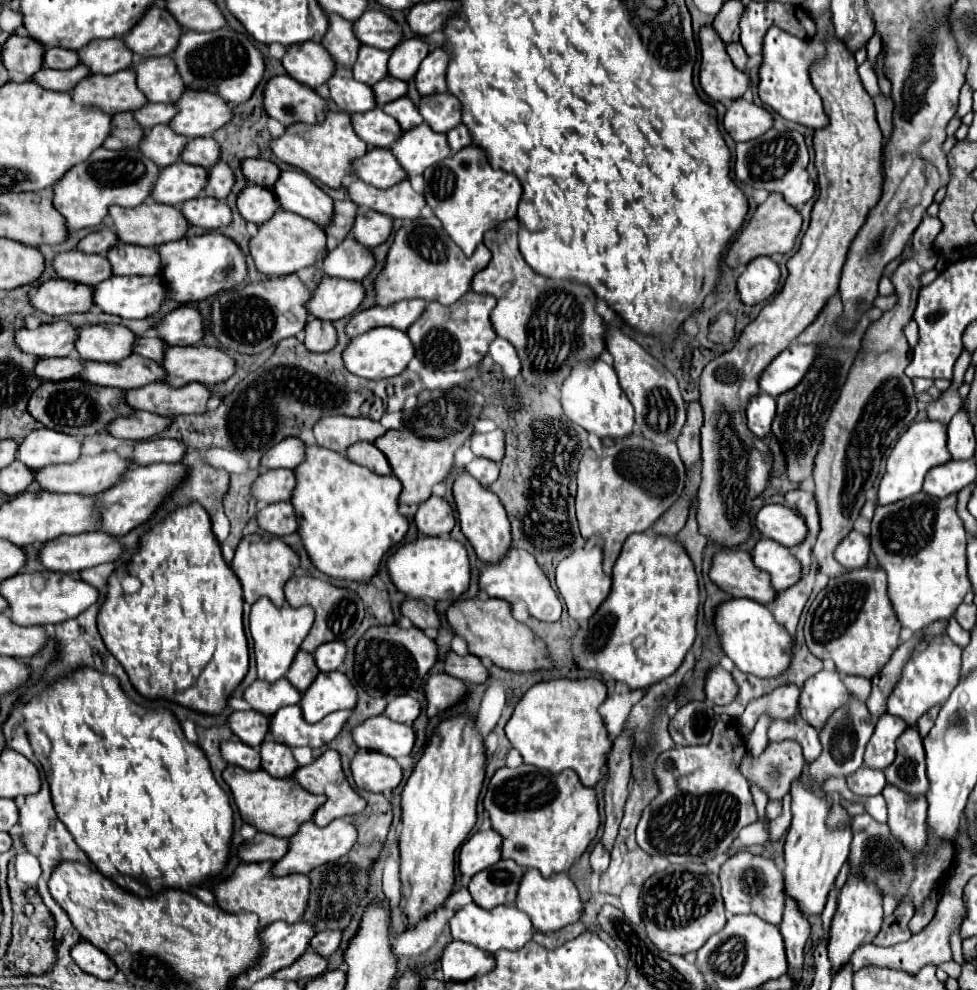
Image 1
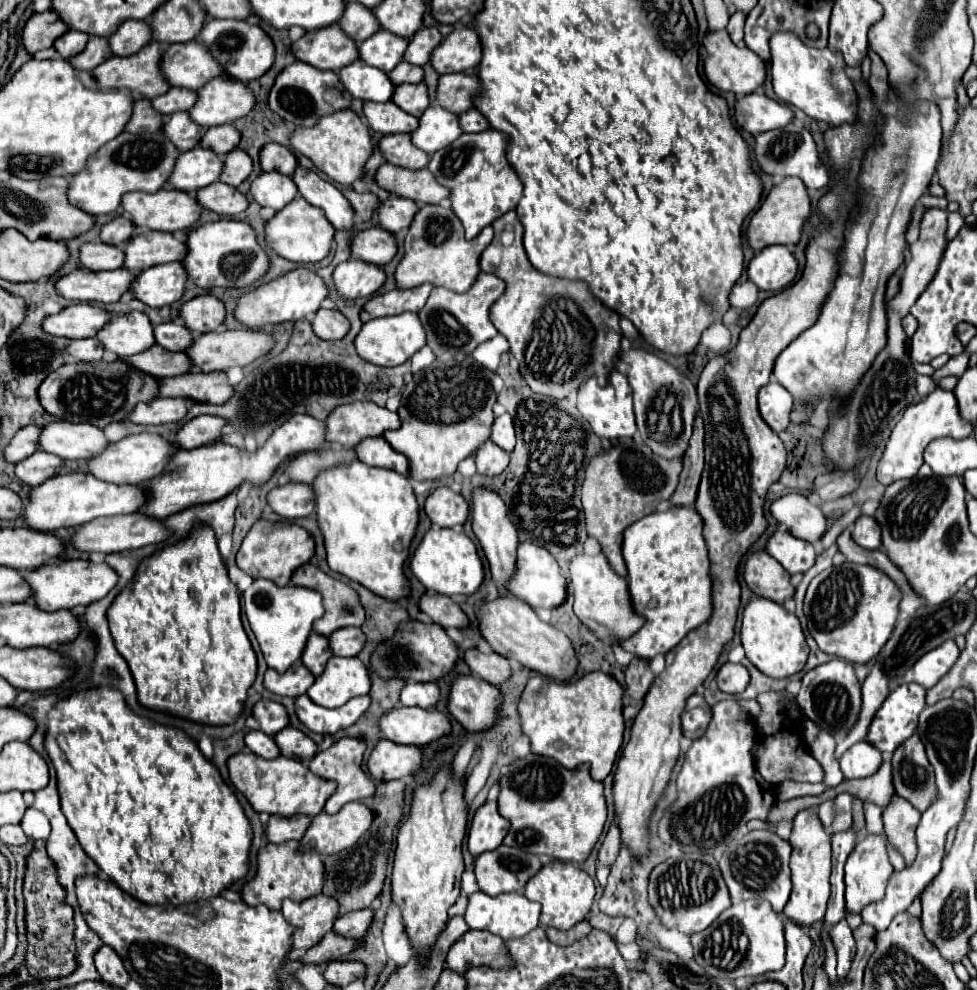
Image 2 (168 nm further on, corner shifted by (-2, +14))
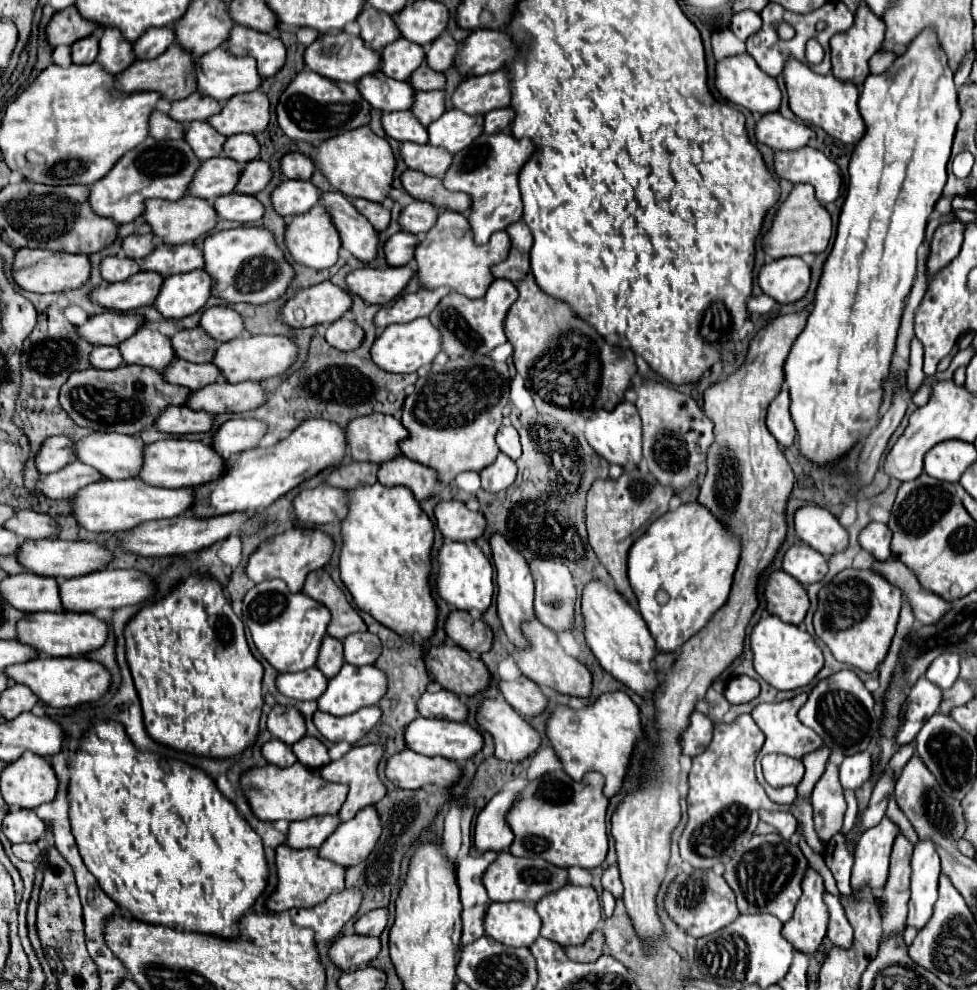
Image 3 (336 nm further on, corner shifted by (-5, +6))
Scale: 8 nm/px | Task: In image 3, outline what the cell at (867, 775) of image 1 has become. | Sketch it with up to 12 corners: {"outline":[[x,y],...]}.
{"outline":[[871,755],[845,757],[839,767],[841,785],[859,789],[871,777]]}

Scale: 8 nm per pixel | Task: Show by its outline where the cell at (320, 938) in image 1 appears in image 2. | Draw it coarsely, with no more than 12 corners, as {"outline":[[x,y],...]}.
{"outline":[[374,909],[346,913],[334,931],[342,937],[364,937]]}

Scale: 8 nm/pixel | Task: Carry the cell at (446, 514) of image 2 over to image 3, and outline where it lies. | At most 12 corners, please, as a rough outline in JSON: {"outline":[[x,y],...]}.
{"outline":[[439,501],[435,519],[443,537],[475,541],[487,525],[461,501]]}

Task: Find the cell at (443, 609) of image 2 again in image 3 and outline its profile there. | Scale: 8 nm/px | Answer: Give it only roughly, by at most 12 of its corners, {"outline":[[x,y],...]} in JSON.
{"outline":[[451,611],[445,633],[465,651],[491,649],[493,631],[467,611]]}

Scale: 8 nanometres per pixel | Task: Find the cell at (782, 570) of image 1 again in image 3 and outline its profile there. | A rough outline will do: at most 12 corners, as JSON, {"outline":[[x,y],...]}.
{"outline":[[791,545],[783,571],[801,585],[825,577],[827,561],[807,545]]}

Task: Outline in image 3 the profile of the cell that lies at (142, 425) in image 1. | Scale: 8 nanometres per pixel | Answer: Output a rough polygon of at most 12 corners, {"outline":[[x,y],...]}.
{"outline":[[185,405],[167,407],[155,427],[185,435],[211,429],[213,417]]}

